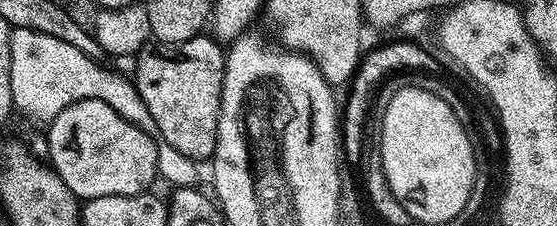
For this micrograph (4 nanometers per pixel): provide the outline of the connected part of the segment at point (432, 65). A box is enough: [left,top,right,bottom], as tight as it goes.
[339,40,437,168]

